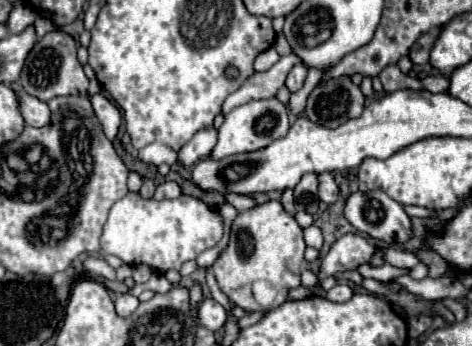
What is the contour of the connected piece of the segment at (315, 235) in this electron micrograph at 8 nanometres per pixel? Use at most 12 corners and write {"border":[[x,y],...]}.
{"border":[[316,225],[304,229],[304,241],[320,249],[322,231]]}

